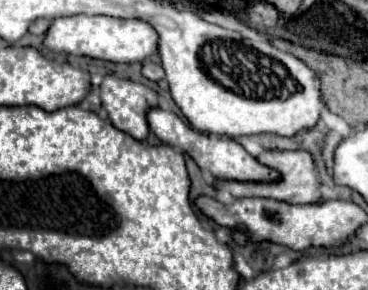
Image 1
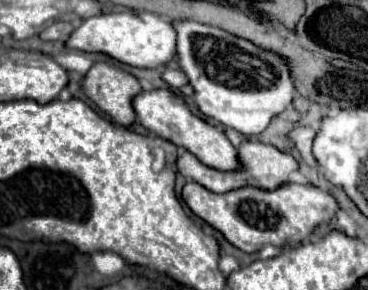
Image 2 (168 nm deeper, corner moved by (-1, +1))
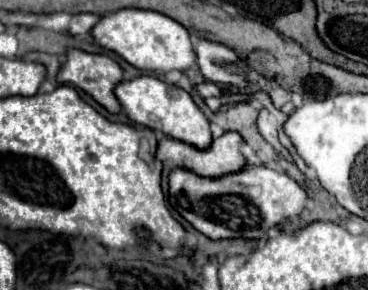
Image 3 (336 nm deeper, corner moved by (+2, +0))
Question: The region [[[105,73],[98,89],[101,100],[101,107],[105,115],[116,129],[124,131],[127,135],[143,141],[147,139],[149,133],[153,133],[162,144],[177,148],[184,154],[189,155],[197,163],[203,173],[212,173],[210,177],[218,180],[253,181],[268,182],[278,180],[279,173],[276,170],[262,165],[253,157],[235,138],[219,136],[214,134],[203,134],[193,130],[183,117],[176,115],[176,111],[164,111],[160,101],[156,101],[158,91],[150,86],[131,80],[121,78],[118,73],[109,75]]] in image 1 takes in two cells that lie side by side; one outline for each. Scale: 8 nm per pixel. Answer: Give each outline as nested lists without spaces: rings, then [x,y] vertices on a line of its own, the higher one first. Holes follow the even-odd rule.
[[[114,72],[114,75],[109,75],[109,73],[105,73],[98,86],[101,107],[104,113],[108,111],[108,115],[105,115],[106,119],[116,129],[124,131],[124,133],[134,137],[134,139],[138,139],[138,141],[145,142],[148,134],[151,133],[148,127],[148,120],[146,120],[146,113],[150,108],[161,105],[160,101],[156,101],[156,95],[159,94],[158,91],[142,84],[142,82],[121,78],[116,72]]]
[[[163,106],[150,108],[146,113],[150,132],[157,137],[162,144],[177,148],[189,155],[197,163],[203,173],[212,173],[210,177],[218,180],[268,182],[278,180],[279,173],[276,170],[262,165],[253,157],[235,138],[214,134],[203,134],[193,130],[183,117],[176,115],[176,111],[164,111]]]

